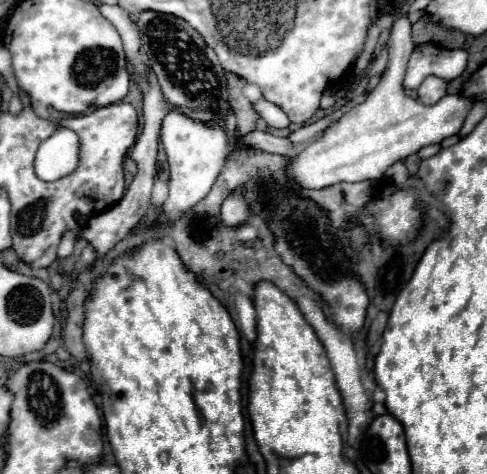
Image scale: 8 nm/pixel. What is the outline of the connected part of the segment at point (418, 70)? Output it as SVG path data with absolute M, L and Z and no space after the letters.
M418 44L408 62L404 88L418 88L430 74L442 80L454 80L466 70L466 62L466 50L448 50L436 44Z

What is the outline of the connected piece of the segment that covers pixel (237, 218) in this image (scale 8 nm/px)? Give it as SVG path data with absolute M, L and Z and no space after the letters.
M236 188L234 192L230 192L222 206L220 206L220 218L224 222L224 226L234 228L234 226L242 226L248 218L252 216L252 208L244 198L244 190Z

